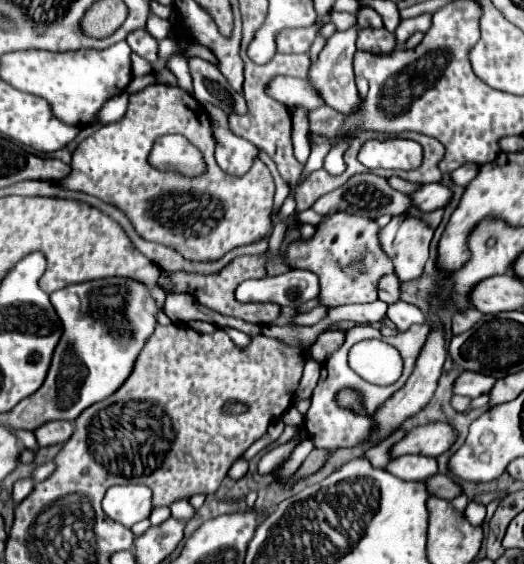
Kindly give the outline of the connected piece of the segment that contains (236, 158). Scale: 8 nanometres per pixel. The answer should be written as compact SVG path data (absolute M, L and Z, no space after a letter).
M205 105L209 119L211 119L211 127L213 127L213 137L215 137L215 159L219 163L219 167L223 167L229 175L245 175L253 161L259 157L259 149L237 137L227 123L227 115L223 111L219 111L215 105Z

